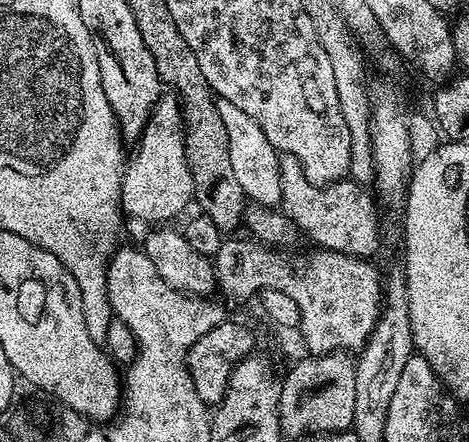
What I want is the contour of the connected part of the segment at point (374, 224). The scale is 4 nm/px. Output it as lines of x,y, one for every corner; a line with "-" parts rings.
280,153
282,179
282,209
296,224
297,230
313,242
313,246
338,251
355,257
375,258
380,249
380,217
376,214
378,201
353,179
336,181
332,185
315,185
306,179
306,171
298,159

